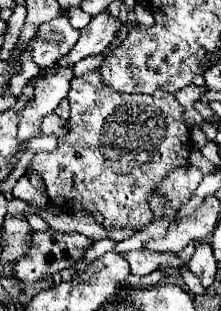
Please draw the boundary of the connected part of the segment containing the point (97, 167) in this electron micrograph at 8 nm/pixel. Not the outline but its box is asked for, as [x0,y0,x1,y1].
[33,71,191,231]

